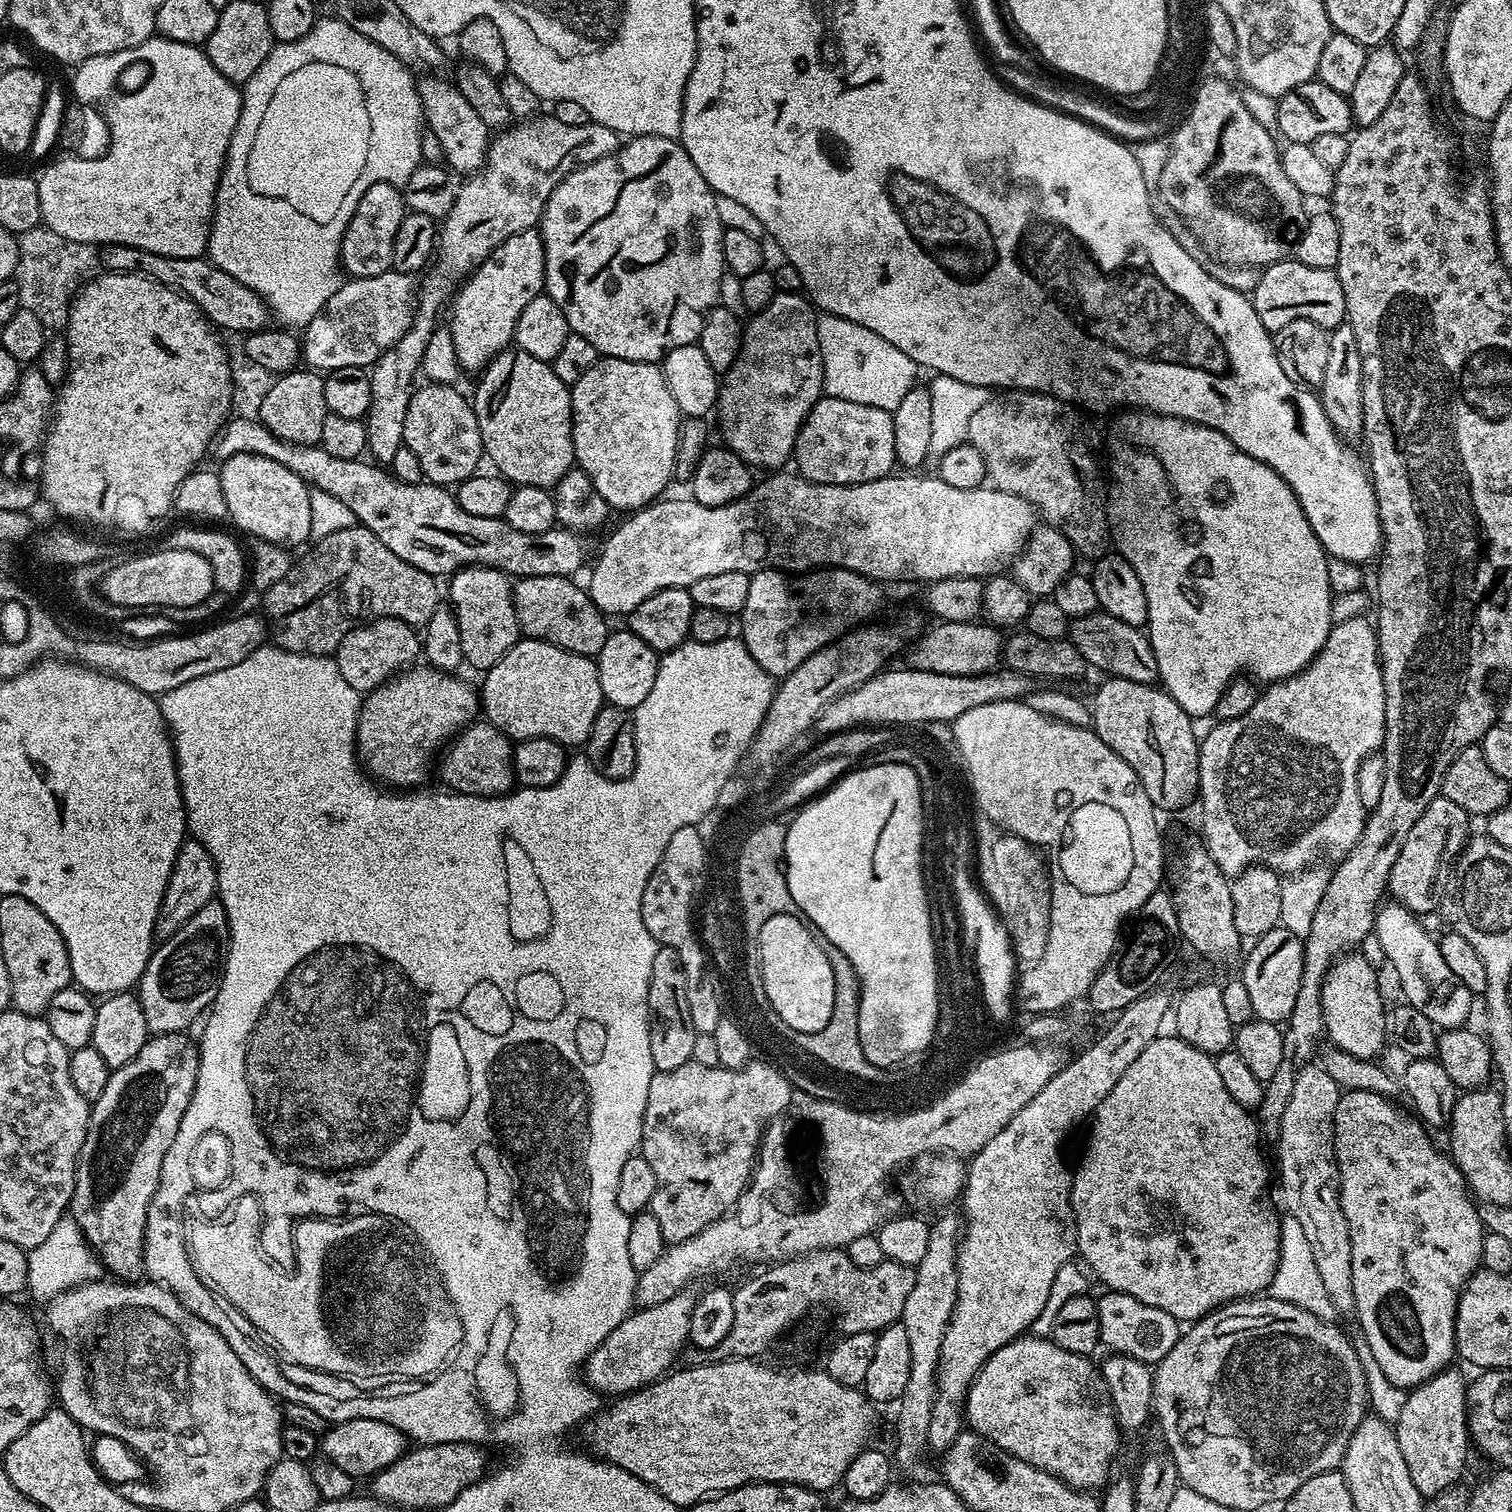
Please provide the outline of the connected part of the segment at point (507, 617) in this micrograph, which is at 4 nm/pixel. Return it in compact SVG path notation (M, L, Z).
M474 566L453 573L448 583L448 600L454 607L459 637L462 638L463 661L478 669L478 672L488 671L520 638L511 581L496 568Z

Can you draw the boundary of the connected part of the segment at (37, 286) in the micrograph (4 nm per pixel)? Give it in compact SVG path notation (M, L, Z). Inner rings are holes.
M43 226L28 232L24 245L27 248L14 277L20 306L38 314L45 329L63 329L68 323L70 305L76 293L101 271L101 253L99 256L96 253L99 251L91 244L75 244L73 240L62 238L62 234L54 234L54 230ZM37 235L40 236L40 246L36 246Z

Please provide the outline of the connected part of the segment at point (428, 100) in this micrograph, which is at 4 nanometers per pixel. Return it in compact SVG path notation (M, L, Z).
M428 74L424 81L420 80L420 104L424 108L424 120L426 128L432 131L434 139L440 143L444 151L447 167L453 173L464 172L471 174L480 171L488 159L488 145L490 143L490 129L478 118L474 106L462 98L462 94L456 88L455 83L439 80L439 75Z

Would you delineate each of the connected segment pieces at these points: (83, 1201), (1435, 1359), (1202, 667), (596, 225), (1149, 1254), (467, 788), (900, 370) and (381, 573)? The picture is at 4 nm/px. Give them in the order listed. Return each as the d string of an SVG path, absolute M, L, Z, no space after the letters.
M182 1032L153 1035L121 1068L115 1069L102 1090L102 1098L92 1104L84 1148L76 1163L76 1185L70 1205L71 1219L96 1253L101 1265L113 1272L120 1282L136 1282L144 1272L144 1226L148 1203L154 1198L160 1181L162 1162L178 1134L178 1126L190 1106L198 1078L200 1049Z
M1345 1091L1340 1097L1334 1114L1334 1146L1336 1147L1336 1165L1340 1171L1340 1201L1342 1210L1346 1214L1352 1243L1352 1273L1354 1274L1354 1302L1356 1303L1354 1316L1360 1319L1360 1328L1364 1331L1363 1343L1374 1354L1374 1362L1378 1362L1382 1374L1386 1374L1386 1378L1390 1378L1394 1386L1411 1390L1444 1371L1453 1363L1452 1355L1454 1357L1457 1355L1456 1321L1458 1317L1456 1311L1458 1302L1465 1284L1481 1267L1482 1242L1486 1229L1480 1221L1477 1201L1470 1195L1470 1189L1464 1182L1464 1176L1456 1169L1456 1163L1453 1162L1451 1155L1444 1153L1443 1156L1436 1149L1435 1142L1428 1137L1429 1129L1415 1115L1407 1116L1398 1104L1370 1091Z
M1147 410L1125 412L1128 412L1125 416L1117 418L1116 425L1112 428L1112 437L1108 440L1108 456L1112 459L1112 493L1109 491L1106 496L1110 536L1113 541L1116 539L1115 551L1123 556L1126 562L1130 562L1130 566L1134 566L1134 574L1138 574L1138 582L1142 582L1146 590L1146 635L1152 643L1154 658L1158 662L1159 683L1164 691L1174 698L1174 702L1182 706L1187 716L1211 717L1229 684L1237 679L1238 674L1243 673L1240 672L1243 668L1248 668L1249 677L1257 676L1260 680L1266 680L1264 682L1283 682L1298 675L1320 653L1334 627L1334 593L1328 573L1330 557L1314 534L1304 508L1300 505L1300 499L1291 485L1275 469L1234 446L1229 436L1214 428L1208 428L1205 424L1196 424L1192 420L1183 420L1177 416L1160 416Z
M633 136L621 143L611 156L598 158L592 164L582 164L572 169L566 178L558 181L544 204L538 231L544 239L544 292L554 302L558 302L562 314L566 314L569 329L575 335L586 338L586 342L590 342L590 346L594 346L601 357L613 356L634 362L660 362L670 350L697 343L706 314L717 307L720 283L726 271L722 254L722 234L725 227L719 222L716 197L702 174L698 174L694 162L690 162L690 154L686 154L679 139L671 140L662 136Z
M1161 1034L1157 1036L1154 1042L1150 1042L1150 1046L1146 1046L1146 1050L1142 1050L1142 1054L1138 1054L1138 1058L1134 1058L1134 1062L1130 1062L1130 1068L1126 1070L1118 1082L1114 1082L1114 1088L1110 1090L1110 1094L1106 1094L1106 1098L1098 1105L1094 1115L1091 1117L1090 1125L1092 1129L1088 1132L1088 1145L1084 1148L1084 1153L1080 1156L1076 1168L1072 1172L1072 1219L1076 1221L1076 1247L1078 1256L1088 1263L1087 1271L1093 1277L1097 1276L1105 1285L1105 1289L1121 1292L1122 1294L1130 1294L1134 1298L1138 1298L1138 1302L1146 1302L1146 1306L1158 1306L1158 1310L1166 1310L1166 1314L1170 1314L1175 1320L1181 1322L1195 1322L1202 1317L1207 1316L1209 1312L1216 1311L1217 1308L1238 1300L1255 1297L1257 1294L1263 1293L1268 1285L1272 1282L1272 1275L1276 1273L1276 1263L1280 1261L1280 1226L1277 1217L1260 1216L1260 1208L1256 1203L1260 1200L1260 1195L1264 1192L1264 1187L1268 1184L1268 1168L1264 1165L1264 1160L1260 1157L1260 1152L1256 1149L1256 1136L1258 1137L1258 1128L1252 1120L1249 1113L1242 1107L1238 1106L1238 1102L1234 1102L1234 1098L1230 1098L1230 1094L1226 1094L1226 1088L1222 1086L1222 1078L1218 1078L1218 1070L1216 1069L1216 1061L1213 1057L1208 1056L1205 1052L1200 1052L1194 1046L1190 1046L1185 1040L1180 1039L1175 1034Z
M473 722L447 745L444 761L440 764L440 776L451 791L461 796L503 796L513 791L516 784L513 747L513 741L493 724Z
M817 315L816 333L818 346L824 363L824 392L834 398L846 398L846 402L858 402L862 406L874 406L887 412L893 412L910 394L910 390L917 387L916 372L918 366L898 346L890 346L886 338L874 334L874 330L866 330L866 326L858 326L858 322L850 322L841 316Z
M353 526L346 530L338 530L329 536L319 537L315 543L316 545L314 545L301 560L299 557L299 559L293 563L292 568L286 574L286 578L282 578L282 582L274 582L274 586L263 593L262 612L270 621L270 640L275 647L284 648L288 652L305 652L311 656L332 656L340 641L342 629L345 627L344 620L350 619L351 616L360 616L356 618L389 616L390 618L398 618L402 622L413 626L424 626L427 625L430 614L434 614L434 610L442 602L442 596L440 596L439 590L436 589L436 584L438 584L437 577L426 574L422 570L418 570L418 566L410 566L410 562L402 562L402 558L398 558L398 554L394 554L394 550L390 550L386 547L369 528Z

